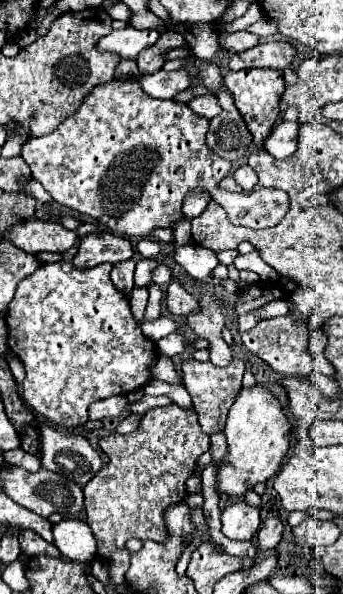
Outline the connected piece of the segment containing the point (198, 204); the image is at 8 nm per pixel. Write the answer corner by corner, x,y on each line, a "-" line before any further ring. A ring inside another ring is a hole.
196,189
194,193
190,193
190,197
186,197
186,203
184,203
184,217
188,217
188,219
198,217
206,209
208,201
210,201
210,197
206,197
206,193
202,193
202,189

